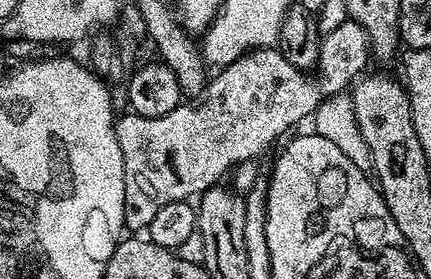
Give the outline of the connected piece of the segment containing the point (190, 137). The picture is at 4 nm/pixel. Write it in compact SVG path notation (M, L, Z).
M348 18L337 29L323 35L315 74L291 65L277 49L253 49L220 68L217 76L206 82L199 101L182 102L180 107L171 109L171 113L163 117L122 114L115 126L125 166L126 228L133 233L144 232L151 225L151 217L155 217L163 205L192 200L210 187L218 186L236 163L245 163L263 154L284 131L313 117L325 99L342 94L368 68L365 67L368 63L371 63L371 56L367 33L363 25Z

